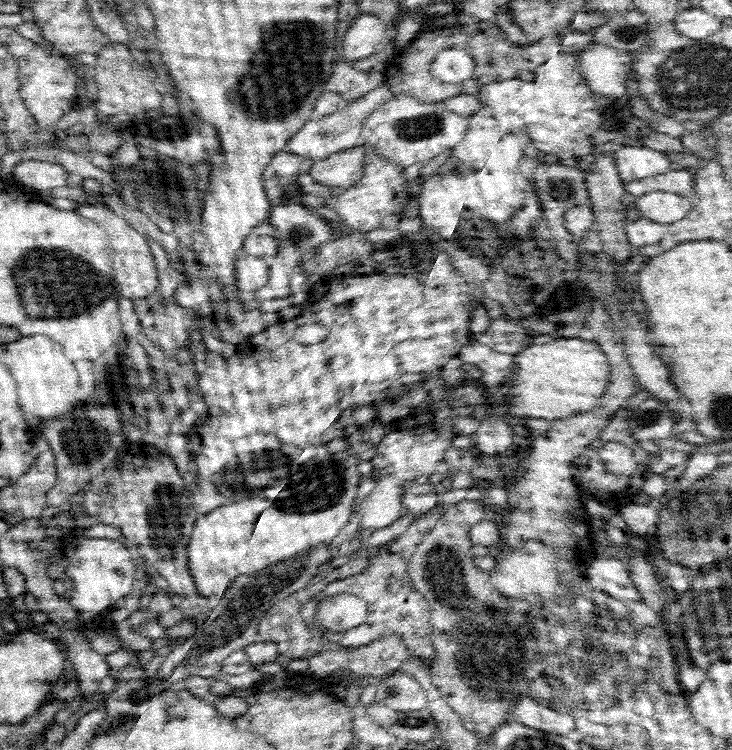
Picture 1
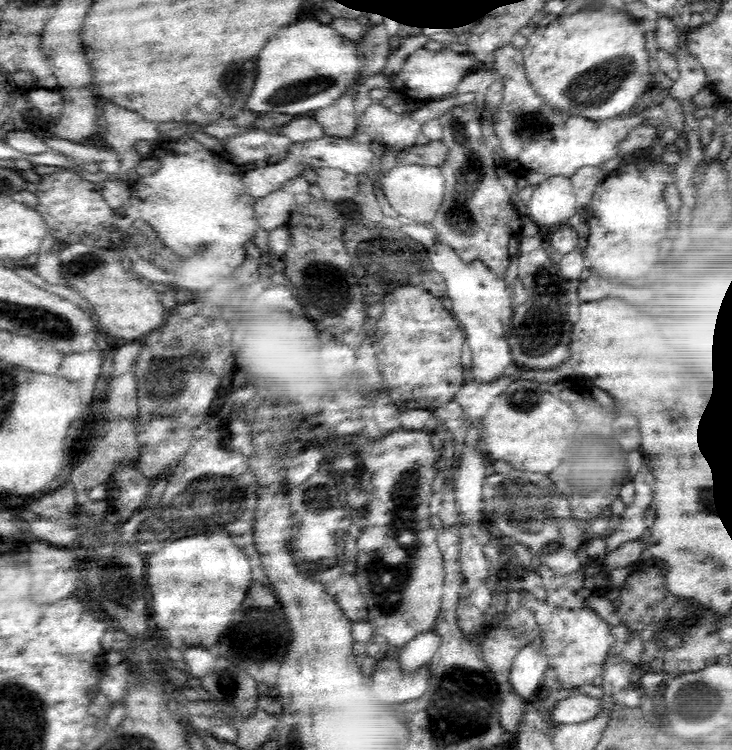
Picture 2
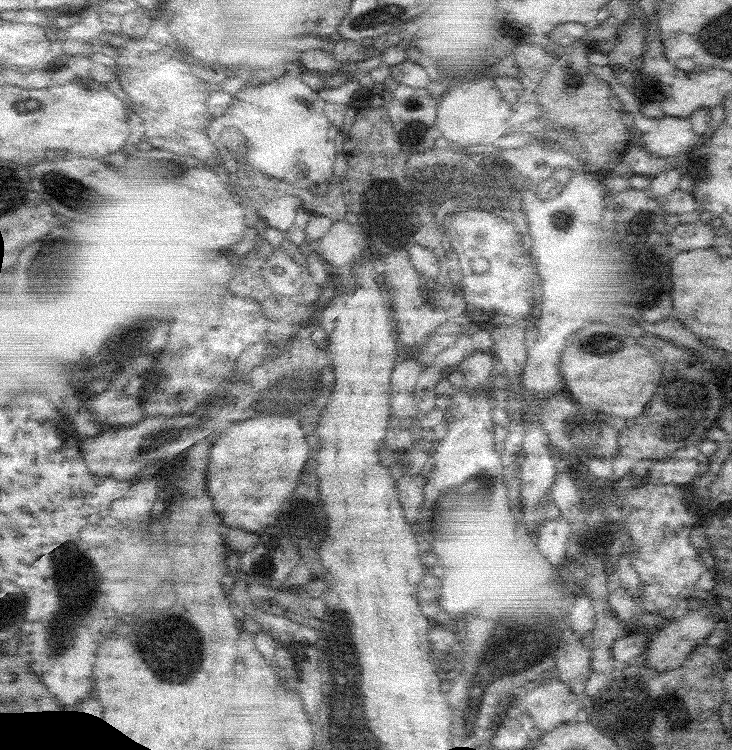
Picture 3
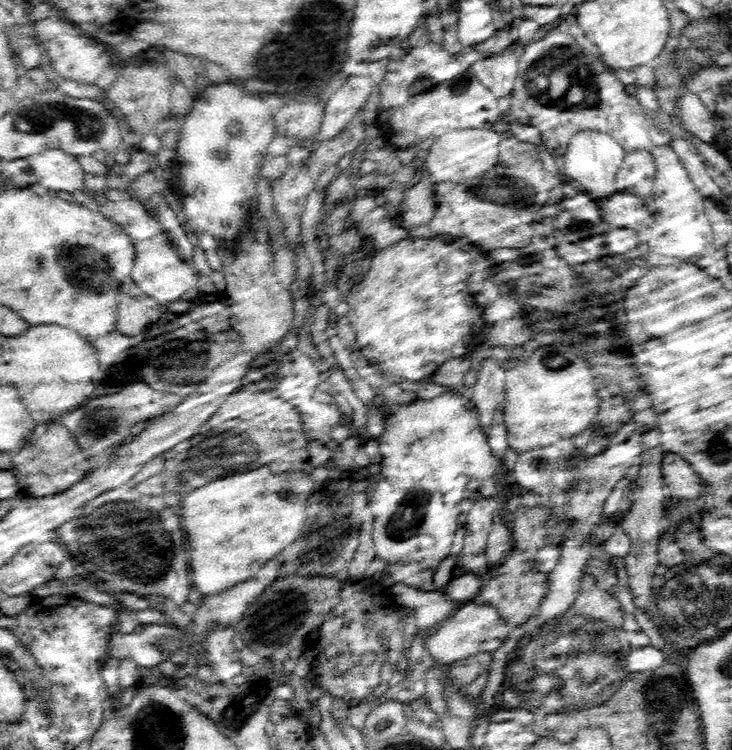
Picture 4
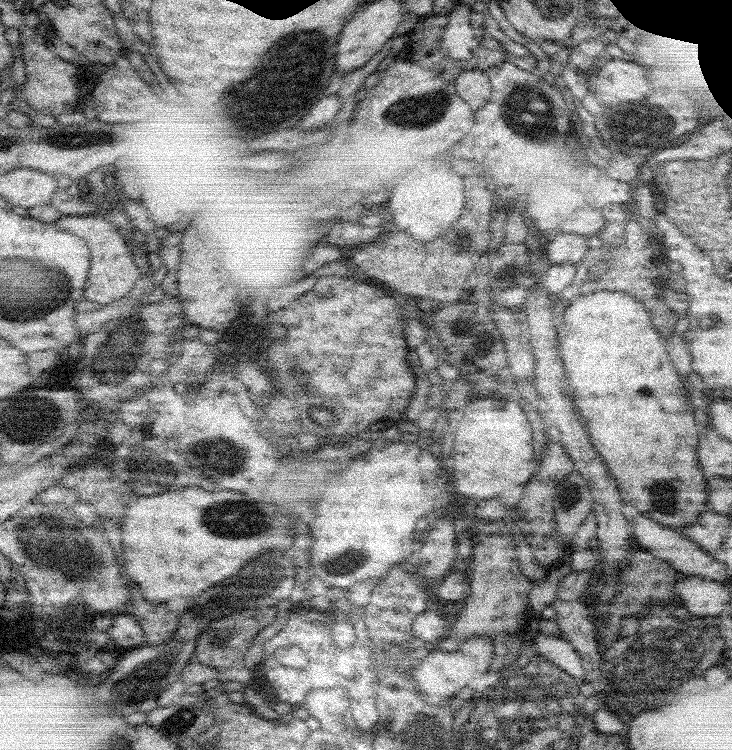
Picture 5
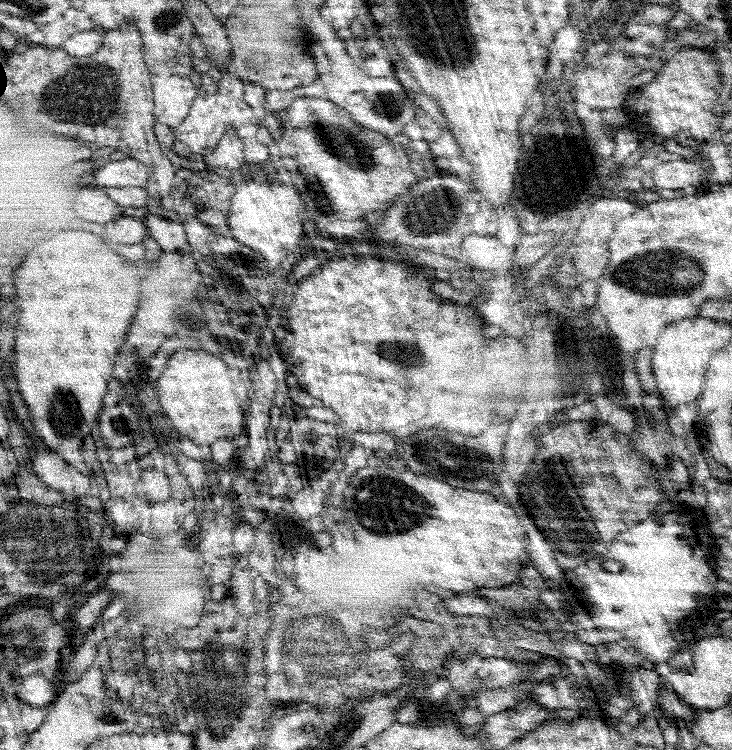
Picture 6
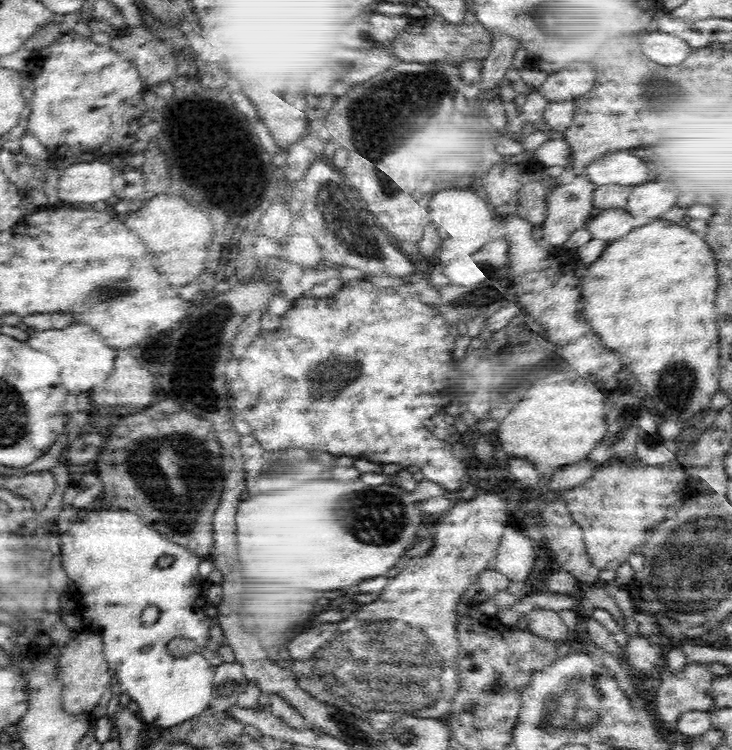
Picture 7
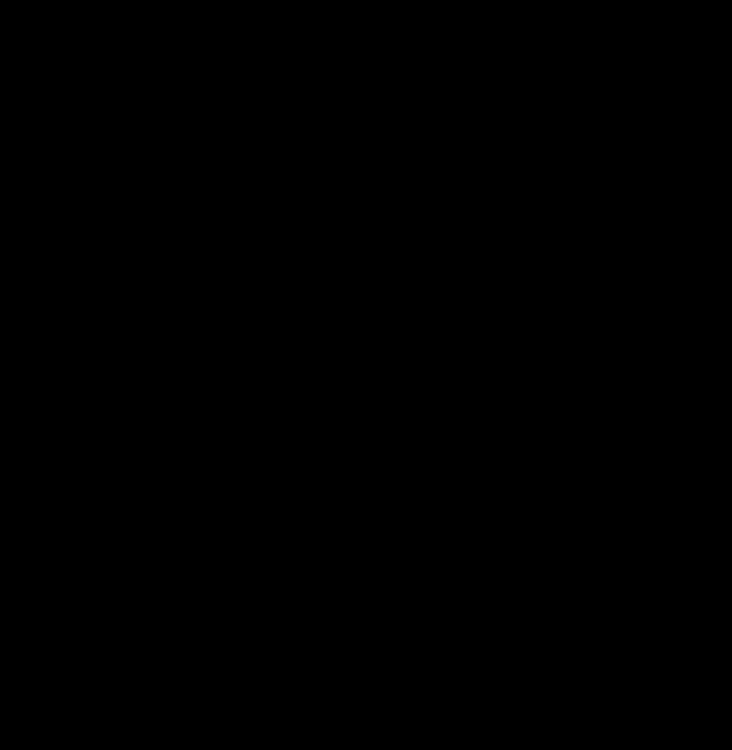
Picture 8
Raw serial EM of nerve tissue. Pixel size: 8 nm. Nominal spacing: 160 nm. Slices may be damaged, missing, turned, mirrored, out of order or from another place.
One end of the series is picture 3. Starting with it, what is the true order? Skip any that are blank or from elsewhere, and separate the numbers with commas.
3, 2, 4, 5, 1, 6, 7

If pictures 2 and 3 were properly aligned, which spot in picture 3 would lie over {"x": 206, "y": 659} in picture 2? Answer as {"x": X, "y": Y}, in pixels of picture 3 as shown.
{"x": 250, "y": 547}

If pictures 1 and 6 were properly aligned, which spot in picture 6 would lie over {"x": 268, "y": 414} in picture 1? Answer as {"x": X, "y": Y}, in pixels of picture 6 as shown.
{"x": 438, "y": 394}

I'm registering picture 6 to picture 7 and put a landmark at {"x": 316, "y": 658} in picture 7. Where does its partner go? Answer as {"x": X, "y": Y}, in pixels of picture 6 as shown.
{"x": 388, "y": 656}

